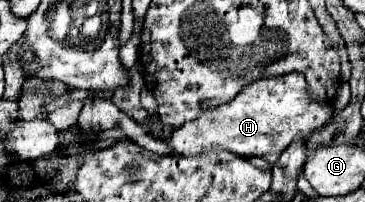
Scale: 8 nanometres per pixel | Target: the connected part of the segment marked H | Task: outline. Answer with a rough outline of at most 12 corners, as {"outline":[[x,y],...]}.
{"outline":[[304,76],[260,78],[170,130],[180,156],[276,162],[332,118]]}

